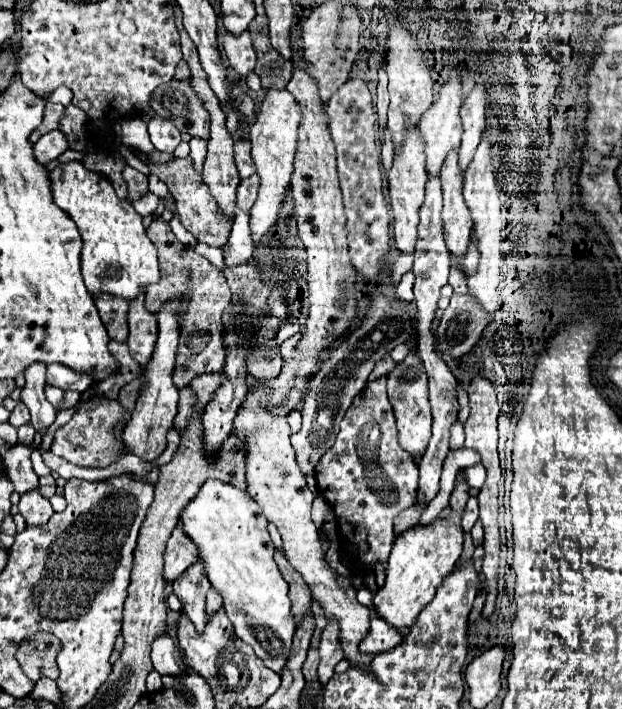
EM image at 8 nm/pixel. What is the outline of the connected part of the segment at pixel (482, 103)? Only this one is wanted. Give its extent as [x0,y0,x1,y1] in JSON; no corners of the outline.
[460,84,486,172]

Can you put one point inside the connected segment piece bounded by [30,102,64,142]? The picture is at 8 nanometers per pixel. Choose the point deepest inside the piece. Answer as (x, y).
(53, 114)

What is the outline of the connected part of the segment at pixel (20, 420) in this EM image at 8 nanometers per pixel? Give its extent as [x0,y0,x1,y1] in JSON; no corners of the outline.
[8,402,30,426]

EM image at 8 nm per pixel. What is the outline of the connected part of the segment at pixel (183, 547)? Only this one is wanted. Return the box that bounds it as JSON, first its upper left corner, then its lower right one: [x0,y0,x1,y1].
[164,522,198,580]

